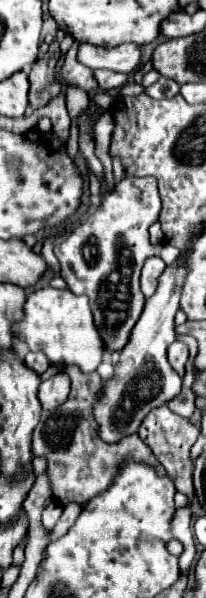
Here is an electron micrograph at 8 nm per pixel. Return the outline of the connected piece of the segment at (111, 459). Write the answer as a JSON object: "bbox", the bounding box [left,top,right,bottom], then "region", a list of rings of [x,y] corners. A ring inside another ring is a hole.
{"bbox":[33,366,169,504],"region":[[[65,366],[63,372],[67,372],[71,380],[69,398],[63,406],[59,406],[57,412],[43,412],[41,422],[33,432],[33,454],[47,456],[49,460],[47,474],[57,502],[61,504],[89,502],[91,498],[95,498],[95,494],[101,494],[103,490],[107,490],[107,486],[111,486],[111,480],[115,478],[115,474],[119,474],[119,466],[125,460],[147,462],[149,466],[155,466],[155,470],[159,470],[163,478],[169,476],[167,470],[159,466],[159,460],[155,458],[151,448],[137,434],[123,438],[119,444],[105,444],[99,438],[97,422],[91,414],[93,402],[97,400],[97,392],[103,386],[103,380],[99,378],[97,372],[85,374],[77,366]]]}

